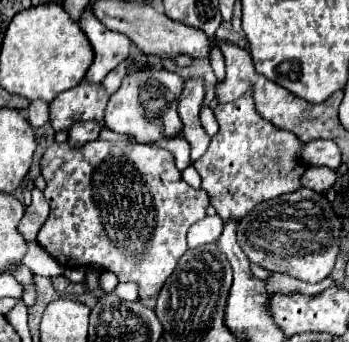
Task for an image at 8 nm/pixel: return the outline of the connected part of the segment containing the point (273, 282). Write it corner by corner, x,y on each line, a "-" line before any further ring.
272,272
270,280
266,282
270,294
318,294
330,284
332,284
330,278
326,278
318,284
308,284
308,282
300,282
286,274
278,274
278,272

